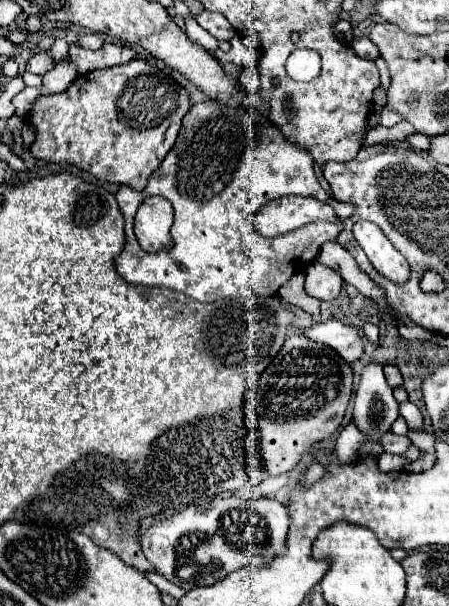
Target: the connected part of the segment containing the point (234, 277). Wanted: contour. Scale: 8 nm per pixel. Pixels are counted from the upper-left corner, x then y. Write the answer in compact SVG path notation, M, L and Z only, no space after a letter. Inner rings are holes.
M204 100L194 104L190 112L182 120L182 128L174 148L166 154L162 164L156 172L150 174L148 186L142 191L134 190L130 186L122 186L116 194L118 206L126 220L126 246L124 252L118 256L116 270L128 284L142 284L142 286L162 286L176 292L182 292L198 302L214 302L218 298L230 296L270 296L276 294L278 288L290 280L290 276L310 264L320 246L328 240L336 240L338 230L342 224L332 222L312 222L274 237L265 237L253 228L252 220L256 212L268 204L270 200L278 198L278 192L294 192L300 190L300 182L304 176L314 174L314 158L312 154L302 148L300 144L288 142L282 132L270 122L270 118L258 110L250 110L246 106L226 106L220 102ZM160 194L172 202L174 208L174 224L172 224L172 246L162 248L154 254L144 252L134 236L134 214L136 214L142 200L146 196Z

